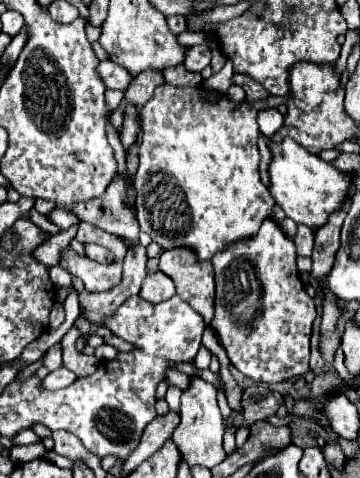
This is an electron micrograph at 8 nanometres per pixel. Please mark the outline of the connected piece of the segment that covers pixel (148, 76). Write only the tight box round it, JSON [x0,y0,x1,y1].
[124,69,164,109]

